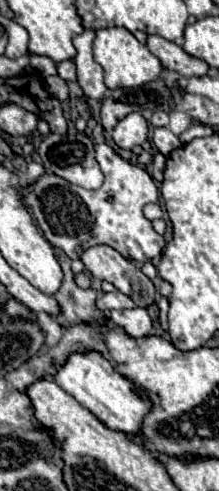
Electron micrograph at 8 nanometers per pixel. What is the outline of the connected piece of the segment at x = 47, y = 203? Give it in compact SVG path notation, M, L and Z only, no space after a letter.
M105 143L95 145L95 155L99 157L99 167L101 167L101 171L105 175L105 181L103 181L101 189L87 191L83 187L71 185L69 181L65 181L65 179L61 179L57 175L41 175L31 185L25 185L25 187L19 189L19 195L21 195L23 205L29 209L31 217L33 217L33 223L43 233L43 237L53 247L59 247L61 251L65 251L65 255L71 261L79 259L81 253L85 253L85 249L91 249L93 245L109 245L115 251L119 251L125 259L133 259L133 261L139 261L139 263L151 261L153 257L161 255L163 245L165 245L163 237L153 231L151 221L147 221L145 215L143 215L143 205L157 203L157 199L159 199L159 189L157 189L155 181L149 177L149 173L145 169L127 163L125 159L121 159Z

